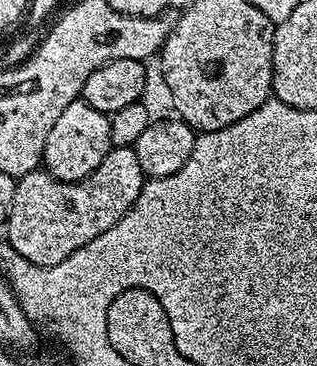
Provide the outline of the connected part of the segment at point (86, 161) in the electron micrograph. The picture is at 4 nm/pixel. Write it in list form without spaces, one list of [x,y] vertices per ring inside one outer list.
[[[78,98],[54,121],[54,129],[46,136],[46,149],[42,160],[43,170],[63,183],[77,183],[84,179],[108,156],[113,148],[110,141],[110,121],[98,109],[90,109],[83,98]]]

